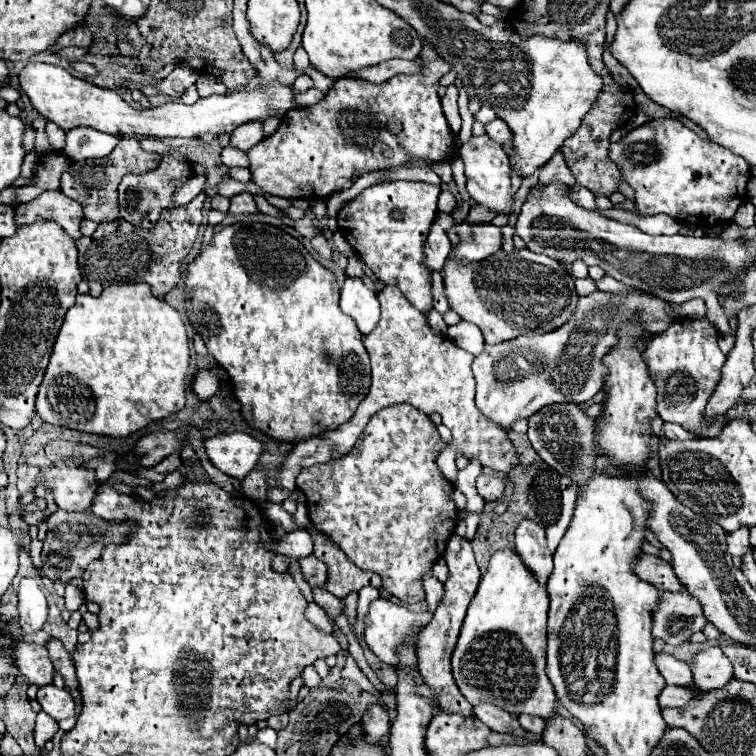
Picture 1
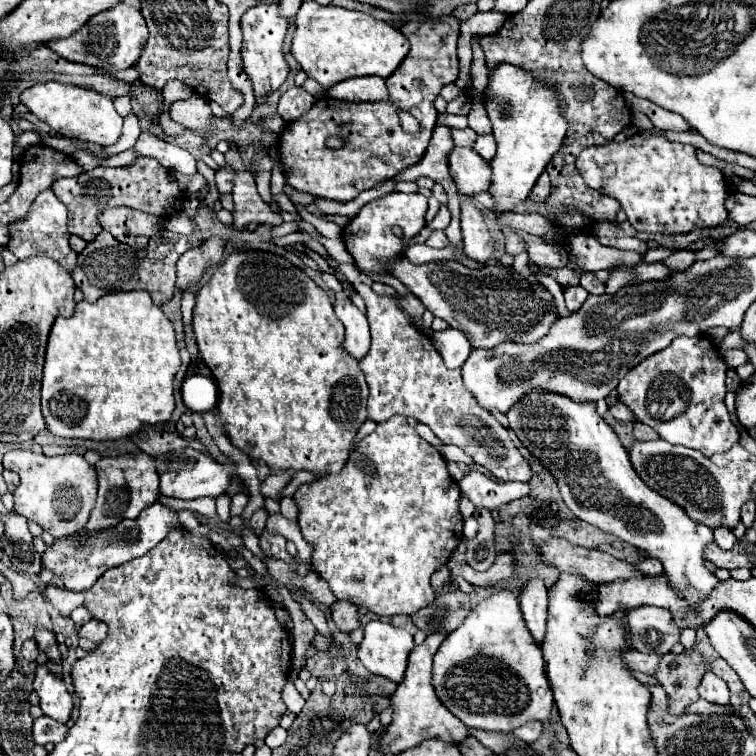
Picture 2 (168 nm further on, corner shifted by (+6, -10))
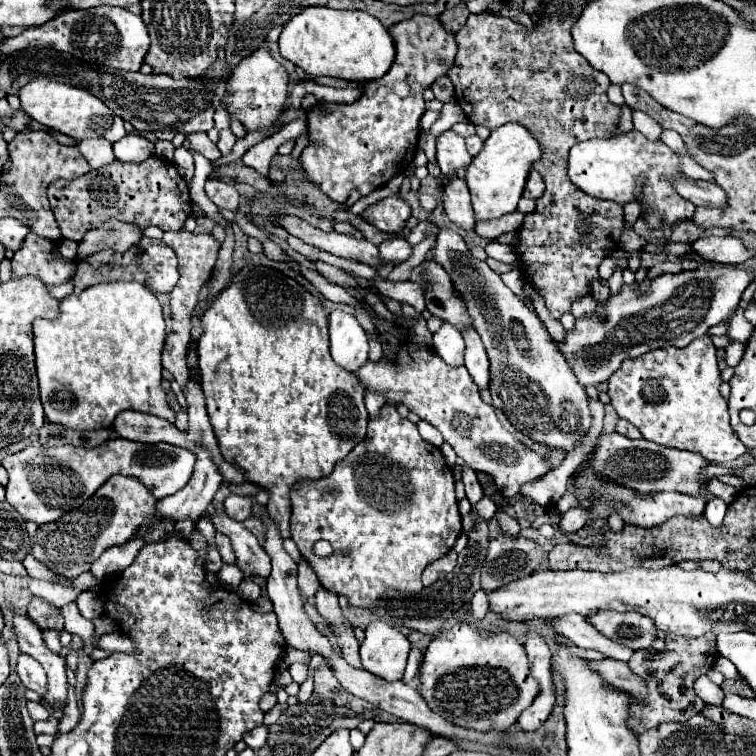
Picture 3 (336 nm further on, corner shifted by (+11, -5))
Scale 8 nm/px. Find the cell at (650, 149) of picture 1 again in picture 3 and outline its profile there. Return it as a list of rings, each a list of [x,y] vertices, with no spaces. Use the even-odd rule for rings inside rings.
[[[634,129],[630,133],[622,133],[612,139],[588,139],[574,145],[568,157],[568,177],[582,193],[598,199],[610,199],[622,205],[628,201],[638,201],[640,205],[648,203],[652,207],[650,213],[644,211],[642,207],[642,215],[646,217],[646,223],[650,227],[662,227],[662,225],[672,227],[680,219],[692,217],[696,209],[686,199],[680,199],[680,195],[676,195],[670,183],[672,175],[682,173],[678,163],[680,161],[670,147],[666,147],[662,141],[648,141],[640,131]],[[638,175],[646,177],[642,183],[640,199],[634,197]]]

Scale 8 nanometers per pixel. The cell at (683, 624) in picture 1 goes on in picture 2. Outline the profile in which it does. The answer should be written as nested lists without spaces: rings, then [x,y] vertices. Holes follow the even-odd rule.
[[[641,606],[627,612],[631,646],[639,652],[667,654],[681,636],[681,628],[665,608]]]

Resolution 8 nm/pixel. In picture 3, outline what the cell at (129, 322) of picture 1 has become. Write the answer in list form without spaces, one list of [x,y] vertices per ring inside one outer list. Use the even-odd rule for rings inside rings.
[[[136,281],[92,285],[84,291],[64,297],[58,311],[60,313],[56,319],[36,319],[32,323],[40,397],[48,421],[78,431],[106,429],[112,425],[114,417],[126,409],[150,413],[168,419],[170,423],[176,421],[176,413],[170,409],[166,393],[160,387],[160,355],[166,339],[166,325],[162,307],[148,287]]]

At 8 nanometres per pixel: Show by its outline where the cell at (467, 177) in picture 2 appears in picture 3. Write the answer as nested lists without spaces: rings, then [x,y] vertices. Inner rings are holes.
[[[452,129],[440,133],[436,137],[436,161],[444,175],[454,175],[456,169],[468,167],[472,157],[466,151],[464,137],[454,133]]]

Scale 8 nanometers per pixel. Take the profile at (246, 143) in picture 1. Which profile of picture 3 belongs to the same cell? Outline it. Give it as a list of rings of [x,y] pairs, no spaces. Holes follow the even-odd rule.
[[[208,179],[204,185],[204,191],[208,195],[208,199],[218,205],[220,209],[228,209],[228,211],[236,211],[238,203],[240,203],[240,195],[234,189],[234,185],[216,181],[216,179]]]

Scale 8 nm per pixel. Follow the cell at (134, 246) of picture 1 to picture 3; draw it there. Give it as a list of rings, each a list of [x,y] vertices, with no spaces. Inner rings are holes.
[[[142,237],[140,243],[130,247],[130,251],[116,253],[116,251],[106,249],[106,251],[92,255],[90,259],[86,259],[84,263],[78,265],[78,271],[76,271],[72,281],[74,281],[74,287],[78,291],[86,289],[90,285],[108,283],[108,281],[138,281],[138,283],[150,287],[150,291],[154,291],[154,293],[170,293],[178,281],[176,255],[170,247],[164,245],[164,241]]]

